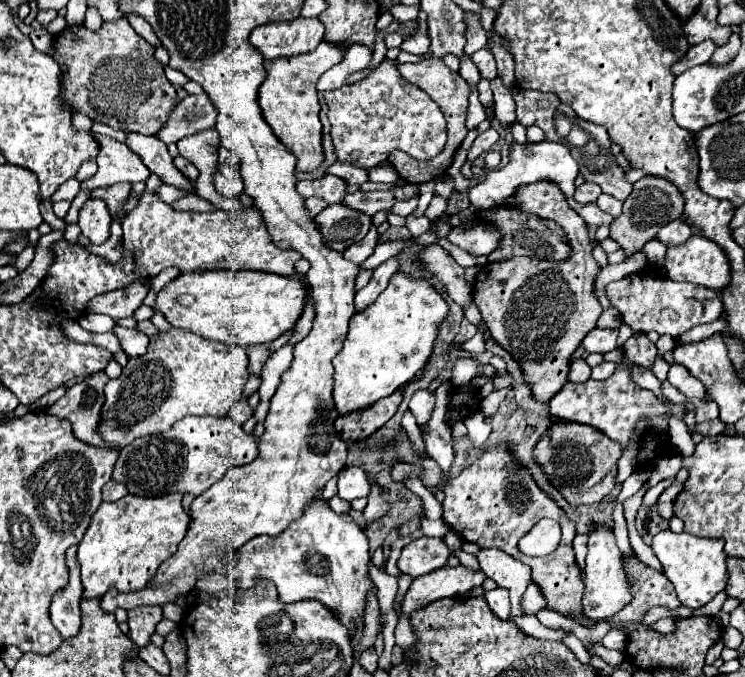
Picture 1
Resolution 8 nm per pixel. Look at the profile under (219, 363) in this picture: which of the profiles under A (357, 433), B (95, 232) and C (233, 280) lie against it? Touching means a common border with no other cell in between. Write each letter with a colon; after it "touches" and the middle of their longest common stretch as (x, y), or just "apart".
A: apart
B: apart
C: touches (208, 339)

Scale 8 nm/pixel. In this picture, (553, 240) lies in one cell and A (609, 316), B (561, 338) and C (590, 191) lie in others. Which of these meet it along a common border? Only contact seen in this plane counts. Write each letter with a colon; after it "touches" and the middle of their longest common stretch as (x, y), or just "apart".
A: apart
B: touches (555, 223)
C: apart

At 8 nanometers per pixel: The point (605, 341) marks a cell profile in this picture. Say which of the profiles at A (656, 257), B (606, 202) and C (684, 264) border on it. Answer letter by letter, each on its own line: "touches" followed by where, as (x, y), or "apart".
A: apart
B: apart
C: apart

